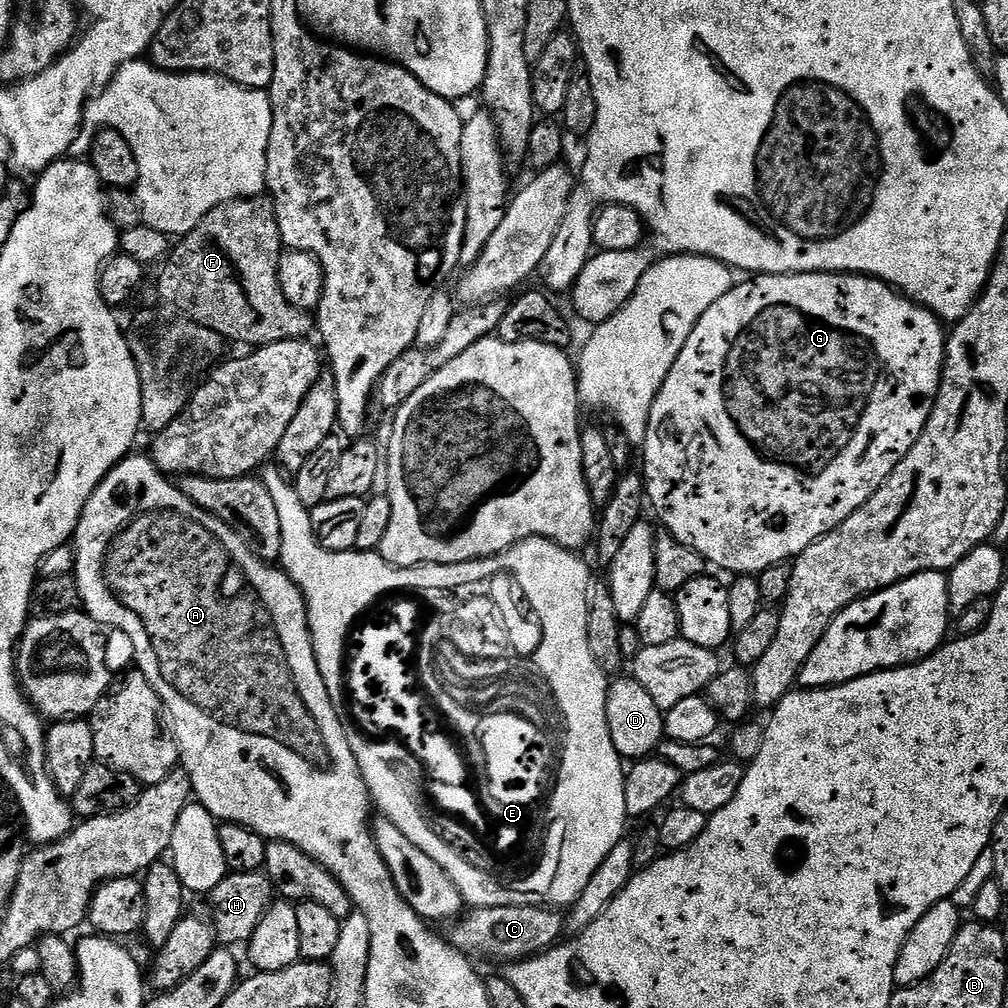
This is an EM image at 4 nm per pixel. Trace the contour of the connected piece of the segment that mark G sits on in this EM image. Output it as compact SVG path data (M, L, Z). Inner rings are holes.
M791 272L781 276L756 274L749 280L752 280L749 284L737 283L726 294L722 294L722 298L718 298L718 302L714 302L710 306L710 310L706 310L706 314L702 314L702 318L698 318L690 338L686 338L686 346L682 346L674 366L670 366L670 374L666 374L666 382L662 382L662 386L654 398L646 438L642 445L642 451L644 451L642 475L646 485L646 500L651 507L652 504L656 507L656 512L660 515L661 522L664 523L661 525L671 536L678 538L678 542L698 550L704 561L711 567L713 564L716 568L725 568L726 571L732 572L731 574L741 576L756 576L762 570L775 564L795 561L796 557L802 555L815 540L821 540L827 532L832 532L842 522L846 522L846 518L850 518L850 514L854 514L854 510L861 508L879 490L882 482L886 482L886 478L890 478L890 474L898 466L898 462L902 462L902 458L906 458L906 454L910 454L914 442L918 442L918 438L930 418L936 395L940 389L940 376L944 373L944 345L946 343L945 325L929 308L924 308L915 300L909 300L903 292L893 288L885 280L877 280L875 276L861 276L851 272Z

